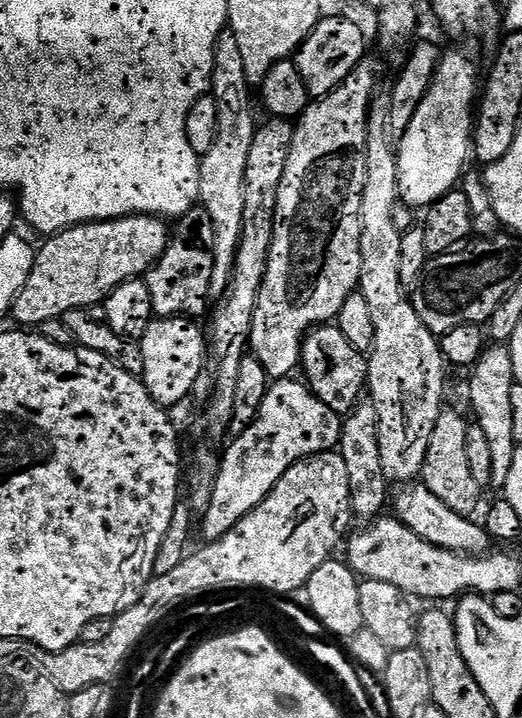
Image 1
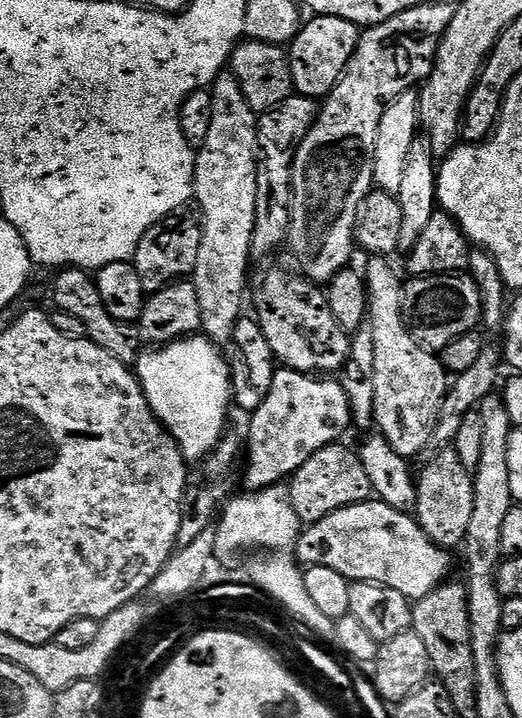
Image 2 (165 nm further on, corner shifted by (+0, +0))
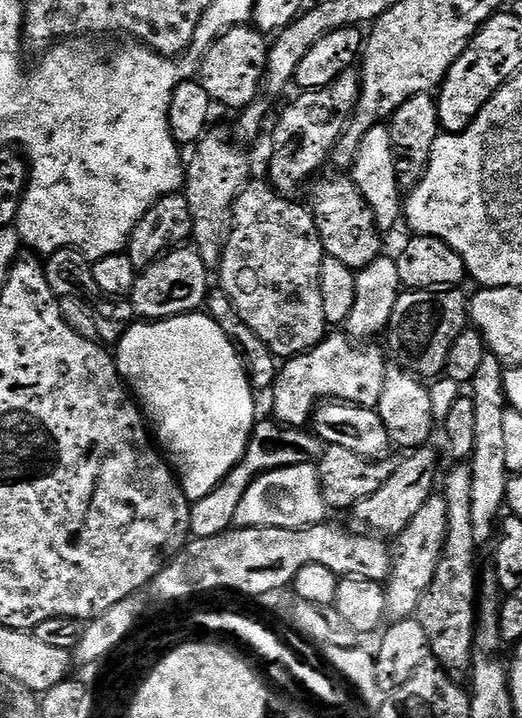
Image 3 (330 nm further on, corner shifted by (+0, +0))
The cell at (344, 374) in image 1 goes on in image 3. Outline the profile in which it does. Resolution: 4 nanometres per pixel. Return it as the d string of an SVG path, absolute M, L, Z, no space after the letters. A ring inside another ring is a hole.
M249 179L248 185L241 190L238 198L232 203L232 227L228 230L228 241L222 250L222 258L218 265L218 271L220 271L220 284L218 284L218 288L219 291L225 292L228 295L230 302L238 310L242 322L246 322L246 326L250 326L250 330L254 330L254 334L258 334L258 338L262 338L262 342L266 342L266 346L277 358L301 356L303 352L309 352L310 349L317 348L330 332L326 313L322 310L320 267L325 258L322 238L318 234L316 219L313 218L311 211L303 203L300 203L301 205L295 204L292 198L289 198L285 193L277 192L267 179L256 179Z

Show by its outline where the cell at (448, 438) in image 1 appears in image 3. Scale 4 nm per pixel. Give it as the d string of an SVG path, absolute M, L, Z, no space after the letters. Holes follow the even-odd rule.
M433 494L430 498L426 498L422 510L418 510L418 514L410 518L406 530L402 530L400 535L395 537L394 547L390 552L392 570L388 573L386 581L388 616L392 620L407 620L415 613L420 605L422 594L426 594L426 586L434 582L434 570L438 570L438 562L447 533L448 506L443 495Z

